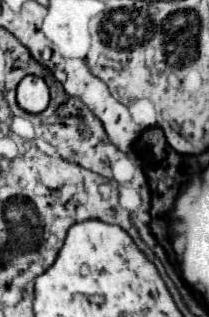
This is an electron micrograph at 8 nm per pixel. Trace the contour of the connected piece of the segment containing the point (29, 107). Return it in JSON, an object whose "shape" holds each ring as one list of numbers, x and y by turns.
{"shape":[[27,75,17,89,17,103,27,113,41,113,49,103,49,87,41,77]]}

